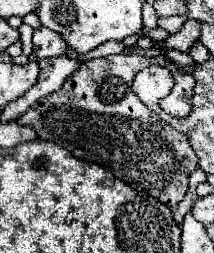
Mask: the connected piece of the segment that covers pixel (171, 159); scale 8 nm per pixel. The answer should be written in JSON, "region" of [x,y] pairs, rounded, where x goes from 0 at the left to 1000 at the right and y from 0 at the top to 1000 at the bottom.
{"region":[[[556,209],[388,249],[304,312],[294,352],[182,391],[79,470],[79,486],[154,502],[182,549],[248,557],[322,589],[350,621],[491,660],[631,755],[696,763],[706,779],[790,810],[790,826],[818,826],[874,763],[883,692],[864,715],[846,715],[827,692],[808,692],[808,668],[902,652],[911,676],[921,613],[902,605],[864,526],[836,526],[790,486],[752,478],[752,462],[687,431],[612,360],[631,296],[706,249],[790,265],[818,312],[818,344],[790,383],[752,399],[752,423],[808,462],[883,455],[911,344],[911,312],[893,296],[846,289],[757,221],[696,233],[640,209]]]}

